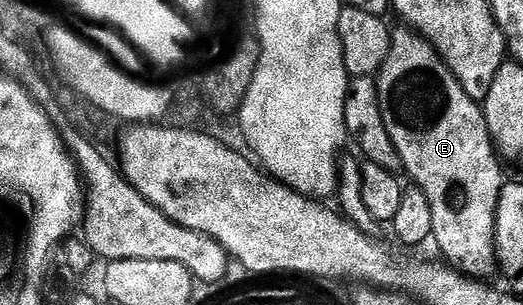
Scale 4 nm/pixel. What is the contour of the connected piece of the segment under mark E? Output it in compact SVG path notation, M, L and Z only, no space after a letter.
M399 26L399 29L396 27L392 31L391 49L379 67L375 85L381 122L385 122L385 130L389 130L389 138L399 155L399 164L415 179L412 181L422 190L425 198L429 198L429 210L433 210L431 240L444 256L440 257L464 276L476 280L486 281L491 278L487 276L496 275L495 211L505 183L504 165L491 142L480 101L465 94L461 82L457 82L431 43L407 26Z

